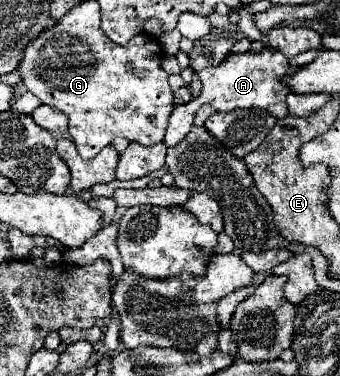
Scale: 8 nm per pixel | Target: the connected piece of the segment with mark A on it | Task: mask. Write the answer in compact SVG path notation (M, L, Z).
M263 47L259 53L255 53L255 51L231 53L221 65L217 65L213 69L203 69L199 73L199 79L203 83L199 97L191 99L185 105L177 105L173 109L173 113L169 115L169 127L167 127L163 143L167 147L175 147L177 143L181 143L193 127L193 119L195 119L197 109L203 105L211 105L217 113L227 113L227 111L233 111L239 107L255 107L255 109L267 111L275 119L285 117L287 115L285 99L287 99L291 89L281 79L285 75L293 75L299 69L301 69L299 65L291 65L289 59L285 59L281 55L281 51L277 51L275 47Z

